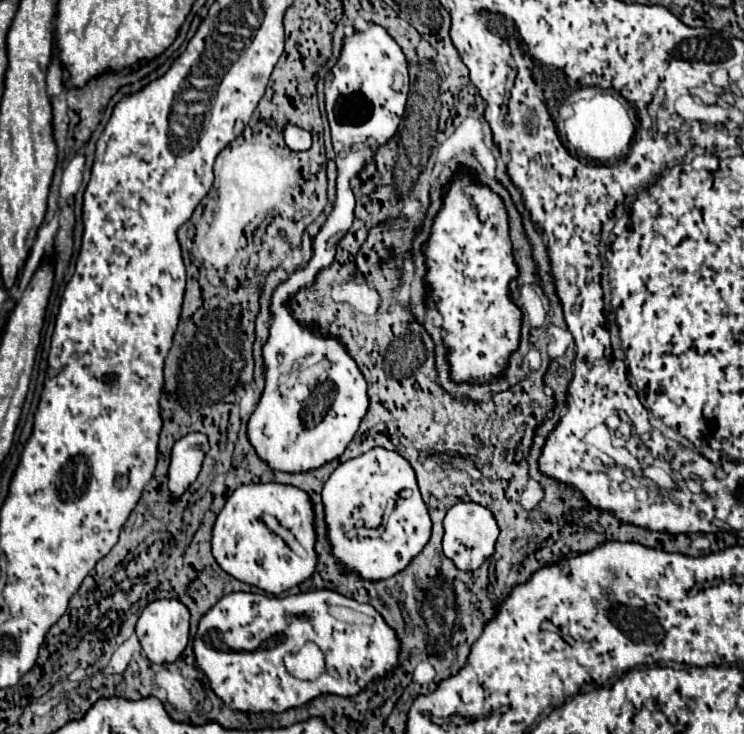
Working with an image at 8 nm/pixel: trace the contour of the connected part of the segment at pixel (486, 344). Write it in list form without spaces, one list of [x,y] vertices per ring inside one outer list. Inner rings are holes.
[[[459,169],[457,179],[449,185],[449,197],[445,197],[443,209],[435,217],[431,237],[425,245],[425,255],[429,265],[427,283],[433,287],[429,293],[429,303],[445,319],[445,343],[449,349],[451,377],[457,383],[483,383],[501,375],[507,363],[499,365],[497,359],[507,359],[511,351],[517,349],[521,309],[509,299],[509,283],[517,277],[517,265],[511,255],[509,223],[503,201],[489,187],[471,181],[469,175],[471,173],[467,169]]]

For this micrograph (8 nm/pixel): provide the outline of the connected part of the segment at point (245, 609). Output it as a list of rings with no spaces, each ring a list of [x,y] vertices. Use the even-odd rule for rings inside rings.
[[[327,589],[289,595],[283,599],[267,597],[259,593],[243,593],[243,591],[229,593],[221,601],[217,601],[217,605],[202,617],[193,647],[195,647],[197,667],[203,669],[205,675],[209,677],[211,689],[215,691],[215,695],[231,709],[249,711],[249,713],[259,713],[259,711],[281,713],[285,709],[305,705],[313,697],[319,697],[325,693],[335,693],[343,697],[357,695],[361,689],[367,687],[367,683],[373,677],[387,675],[397,665],[397,655],[399,655],[399,639],[395,631],[383,621],[383,617],[371,605],[357,603],[355,599],[349,599],[337,591],[327,591]],[[339,609],[351,609],[353,613],[351,619],[349,621],[339,619]],[[305,641],[315,641],[321,647],[327,659],[327,669],[333,667],[339,677],[331,677],[329,671],[325,671],[315,681],[301,681],[301,679],[295,679],[291,673],[287,673],[283,665],[283,655],[287,651],[301,649]]]

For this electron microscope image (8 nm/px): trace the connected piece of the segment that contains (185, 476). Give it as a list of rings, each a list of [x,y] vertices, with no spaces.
[[[189,433],[175,443],[169,467],[169,491],[173,499],[177,499],[197,479],[207,451],[209,439],[203,433]]]

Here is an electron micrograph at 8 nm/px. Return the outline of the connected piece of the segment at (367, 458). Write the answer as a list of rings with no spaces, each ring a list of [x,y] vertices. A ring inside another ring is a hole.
[[[373,447],[361,457],[341,463],[331,473],[331,477],[323,487],[323,505],[325,505],[327,535],[331,541],[333,555],[339,559],[341,565],[353,569],[363,579],[371,579],[371,581],[389,579],[395,573],[403,571],[411,563],[411,559],[419,555],[419,551],[427,545],[431,535],[431,519],[427,513],[427,505],[421,499],[413,467],[397,451],[389,451],[383,447]],[[389,499],[395,501],[395,507],[387,515],[387,523],[383,523]]]

